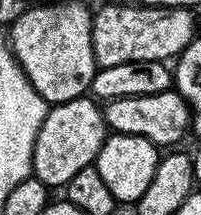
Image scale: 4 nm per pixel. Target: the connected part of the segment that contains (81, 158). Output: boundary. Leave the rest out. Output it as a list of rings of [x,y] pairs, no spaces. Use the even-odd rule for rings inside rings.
[[[85,96],[69,102],[55,103],[49,109],[34,144],[32,153],[34,177],[43,186],[49,188],[67,186],[70,176],[75,176],[77,172],[82,172],[82,168],[95,163],[98,152],[109,133],[109,126],[104,121],[103,109],[91,97]]]

